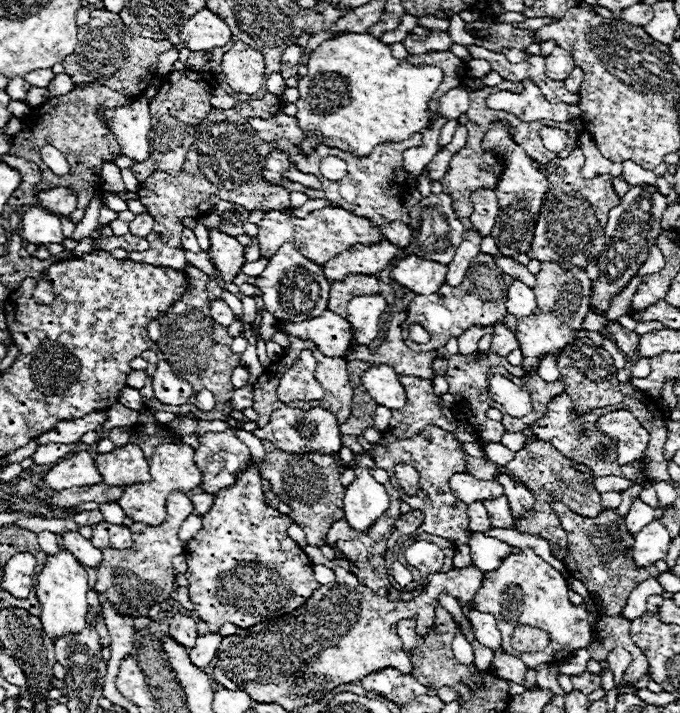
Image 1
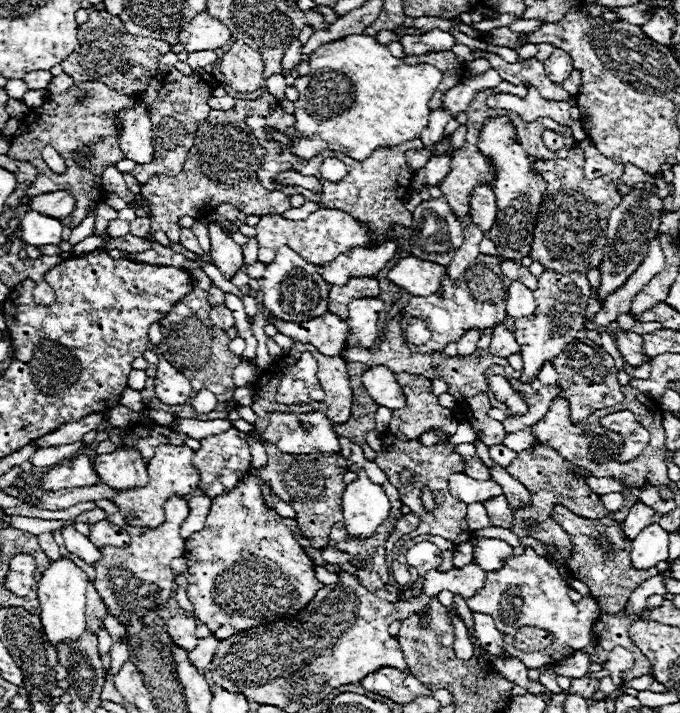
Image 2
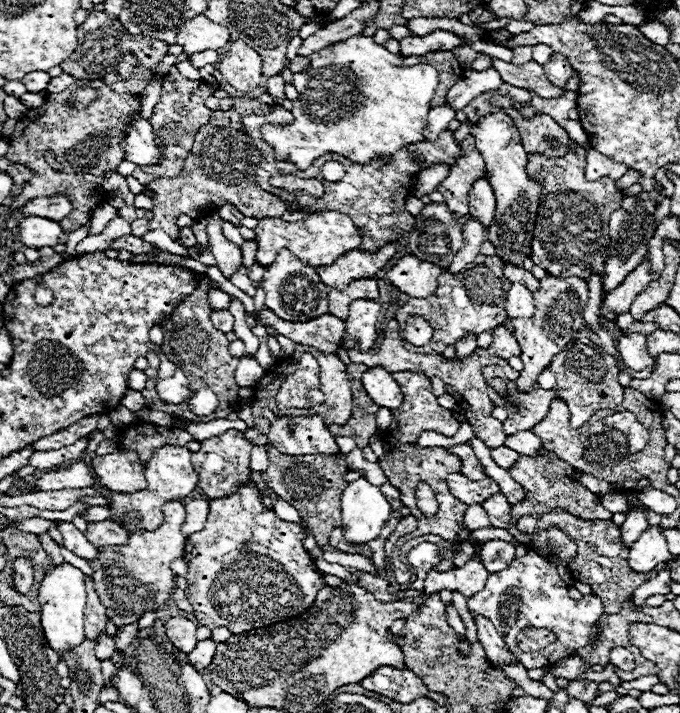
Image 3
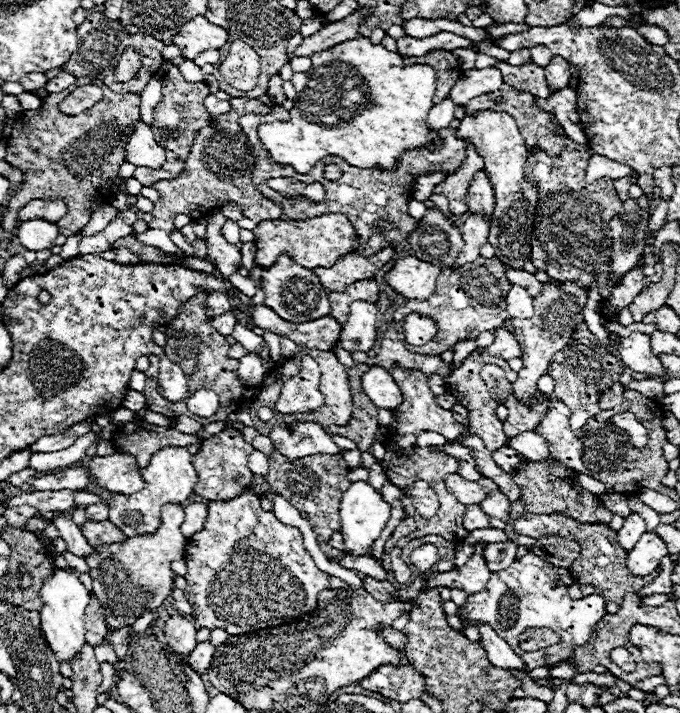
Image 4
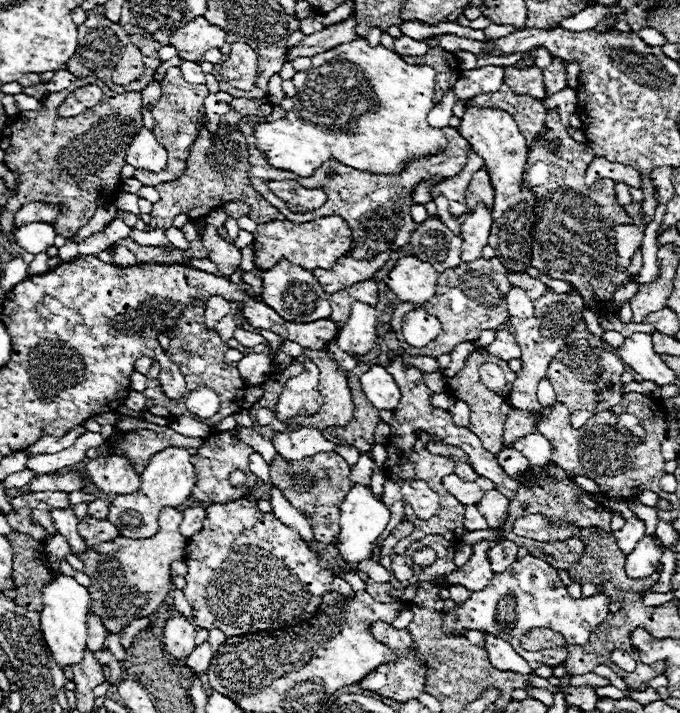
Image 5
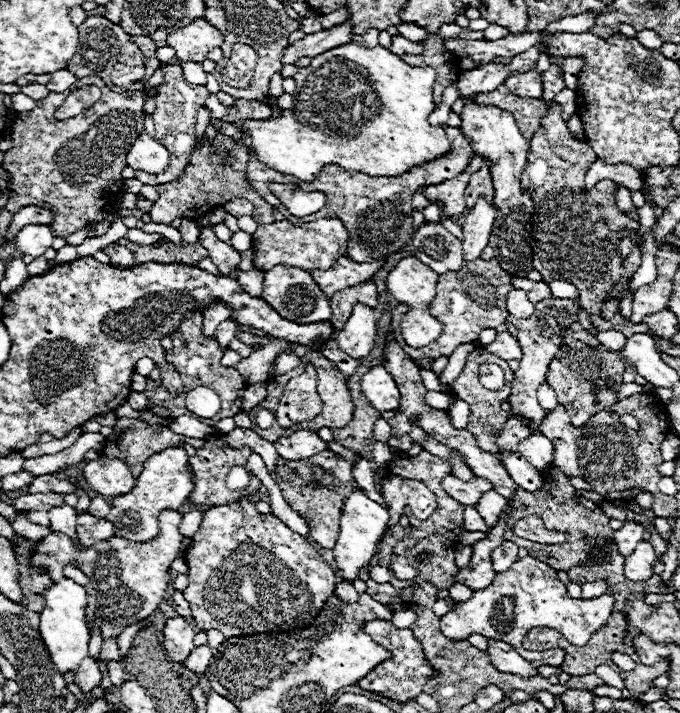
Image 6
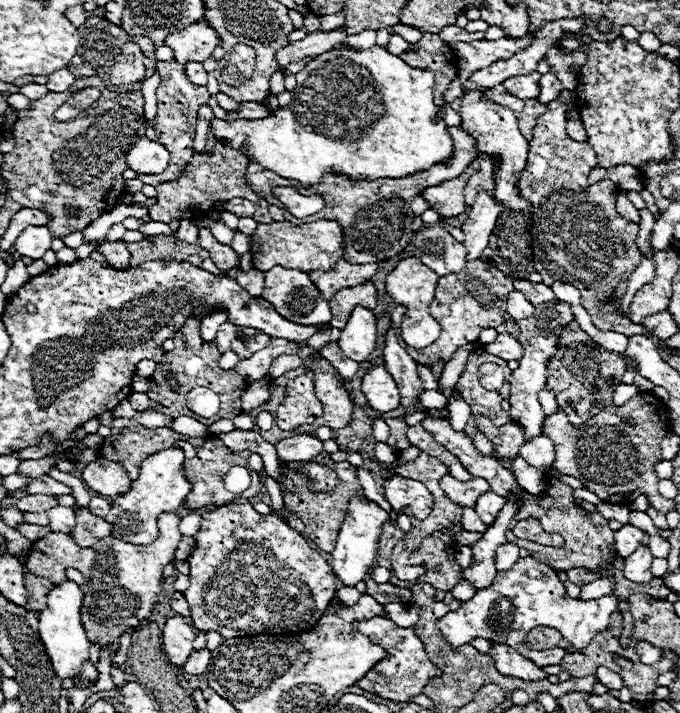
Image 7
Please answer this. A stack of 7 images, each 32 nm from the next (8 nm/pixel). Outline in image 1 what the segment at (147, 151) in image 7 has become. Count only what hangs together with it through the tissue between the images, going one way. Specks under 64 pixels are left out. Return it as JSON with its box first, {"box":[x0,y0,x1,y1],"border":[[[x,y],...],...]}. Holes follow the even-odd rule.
{"box":[104,96,150,162],"border":[[[136,96],[130,106],[116,108],[116,110],[104,110],[104,118],[110,122],[110,128],[114,130],[120,150],[124,156],[144,162],[150,156],[150,112],[148,112],[148,100],[144,96]]]}

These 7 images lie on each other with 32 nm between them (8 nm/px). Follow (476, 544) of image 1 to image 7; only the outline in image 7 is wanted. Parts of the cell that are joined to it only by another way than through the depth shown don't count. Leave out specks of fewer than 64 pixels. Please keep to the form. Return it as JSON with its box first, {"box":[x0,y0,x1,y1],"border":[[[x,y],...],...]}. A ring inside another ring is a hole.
{"box":[496,542,518,570],"border":[[[508,542],[496,550],[496,568],[498,570],[512,568],[512,564],[516,564],[516,560],[518,560],[518,546],[512,542]]]}

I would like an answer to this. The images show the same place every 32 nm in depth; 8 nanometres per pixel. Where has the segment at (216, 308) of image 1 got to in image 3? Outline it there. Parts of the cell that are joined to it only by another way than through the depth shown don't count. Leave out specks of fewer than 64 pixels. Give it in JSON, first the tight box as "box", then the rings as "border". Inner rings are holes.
{"box":[210,310,234,334],"border":[[[224,310],[224,312],[214,312],[214,314],[210,314],[210,318],[212,318],[214,328],[220,330],[220,332],[224,332],[224,334],[230,332],[232,326],[234,326],[234,316],[232,316],[228,310]]]}

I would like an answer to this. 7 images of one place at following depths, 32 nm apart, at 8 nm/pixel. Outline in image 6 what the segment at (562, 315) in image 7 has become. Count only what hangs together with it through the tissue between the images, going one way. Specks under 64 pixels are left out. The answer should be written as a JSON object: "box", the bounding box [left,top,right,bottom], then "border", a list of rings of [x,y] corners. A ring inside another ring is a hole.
{"box":[508,298,578,434],"border":[[[550,298],[550,300],[542,300],[536,304],[536,310],[542,312],[534,312],[532,318],[526,320],[516,320],[510,318],[510,322],[518,328],[518,342],[522,344],[522,360],[520,360],[520,368],[514,372],[514,380],[512,380],[512,394],[508,398],[510,406],[512,406],[512,414],[522,416],[528,420],[530,426],[530,434],[538,434],[538,426],[544,420],[544,410],[538,404],[536,392],[540,388],[540,384],[546,380],[546,370],[550,360],[554,358],[554,354],[558,352],[560,344],[562,344],[562,336],[566,332],[566,326],[570,326],[572,322],[576,322],[576,308],[578,304],[574,304],[572,300],[562,300],[562,298]]]}

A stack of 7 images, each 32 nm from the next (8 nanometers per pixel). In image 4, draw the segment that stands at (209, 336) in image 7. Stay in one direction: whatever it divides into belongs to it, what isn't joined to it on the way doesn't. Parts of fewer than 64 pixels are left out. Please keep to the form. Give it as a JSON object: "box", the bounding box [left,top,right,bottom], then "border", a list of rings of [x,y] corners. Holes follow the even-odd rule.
{"box":[206,292,234,322],"border":[[[218,292],[210,294],[206,302],[208,302],[208,320],[210,320],[210,322],[212,322],[216,316],[220,316],[222,312],[230,312],[232,306],[234,306],[234,302],[232,302],[230,298],[226,298],[224,294],[218,294]]]}

